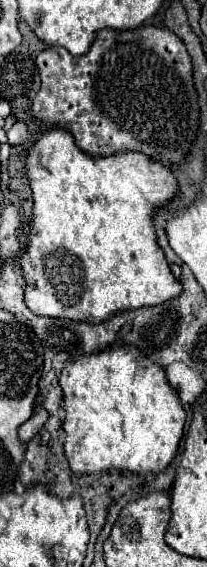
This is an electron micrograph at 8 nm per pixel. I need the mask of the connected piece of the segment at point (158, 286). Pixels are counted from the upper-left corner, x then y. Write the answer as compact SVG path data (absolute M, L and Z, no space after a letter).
M52 129L28 149L26 167L34 213L28 241L30 247L22 255L20 265L26 281L26 305L36 315L90 321L92 325L98 325L98 321L106 321L110 313L154 307L180 297L182 285L170 271L152 223L154 211L180 193L178 183L166 165L132 151L94 159L74 145L68 131Z

